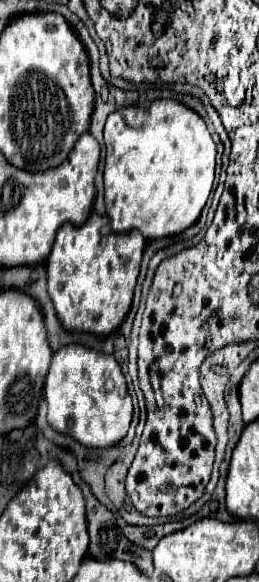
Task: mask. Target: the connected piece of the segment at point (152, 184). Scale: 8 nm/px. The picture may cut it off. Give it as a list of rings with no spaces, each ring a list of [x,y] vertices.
[[[158,99],[148,109],[122,107],[108,115],[104,127],[106,163],[104,163],[104,197],[110,227],[116,233],[138,229],[146,239],[158,239],[182,233],[200,217],[212,185],[216,143],[204,119],[174,99]]]

